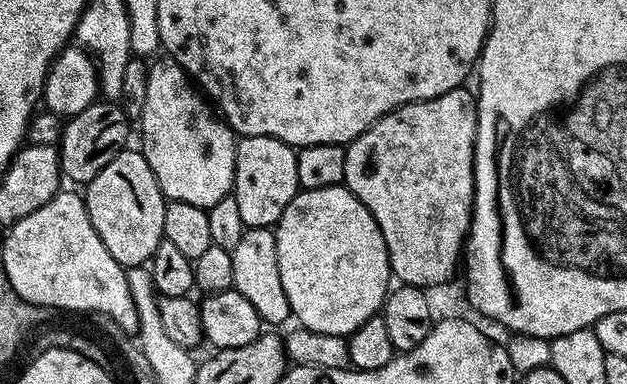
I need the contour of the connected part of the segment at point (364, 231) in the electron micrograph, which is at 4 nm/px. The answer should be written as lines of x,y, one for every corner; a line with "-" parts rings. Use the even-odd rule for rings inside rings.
348,187
298,190
297,195
283,209
283,217
275,225
279,277
283,277
283,293
287,293
292,318
302,328
315,333
348,337
358,331
368,319
374,318
391,290
389,254
379,233
375,217
349,192

